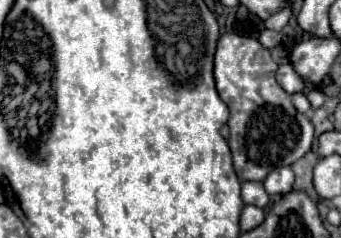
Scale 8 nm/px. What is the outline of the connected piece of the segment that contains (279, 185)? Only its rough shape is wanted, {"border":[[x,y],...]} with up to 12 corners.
{"border":[[278,167],[264,179],[270,195],[292,191],[294,173]]}

